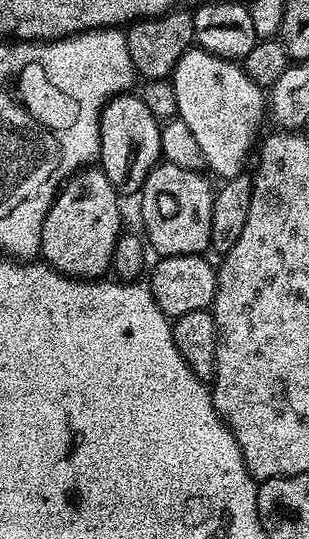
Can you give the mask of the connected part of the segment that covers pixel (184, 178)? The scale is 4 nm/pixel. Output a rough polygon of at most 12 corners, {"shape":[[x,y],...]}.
{"shape":[[162,161],[141,185],[157,256],[210,249],[214,191]]}

